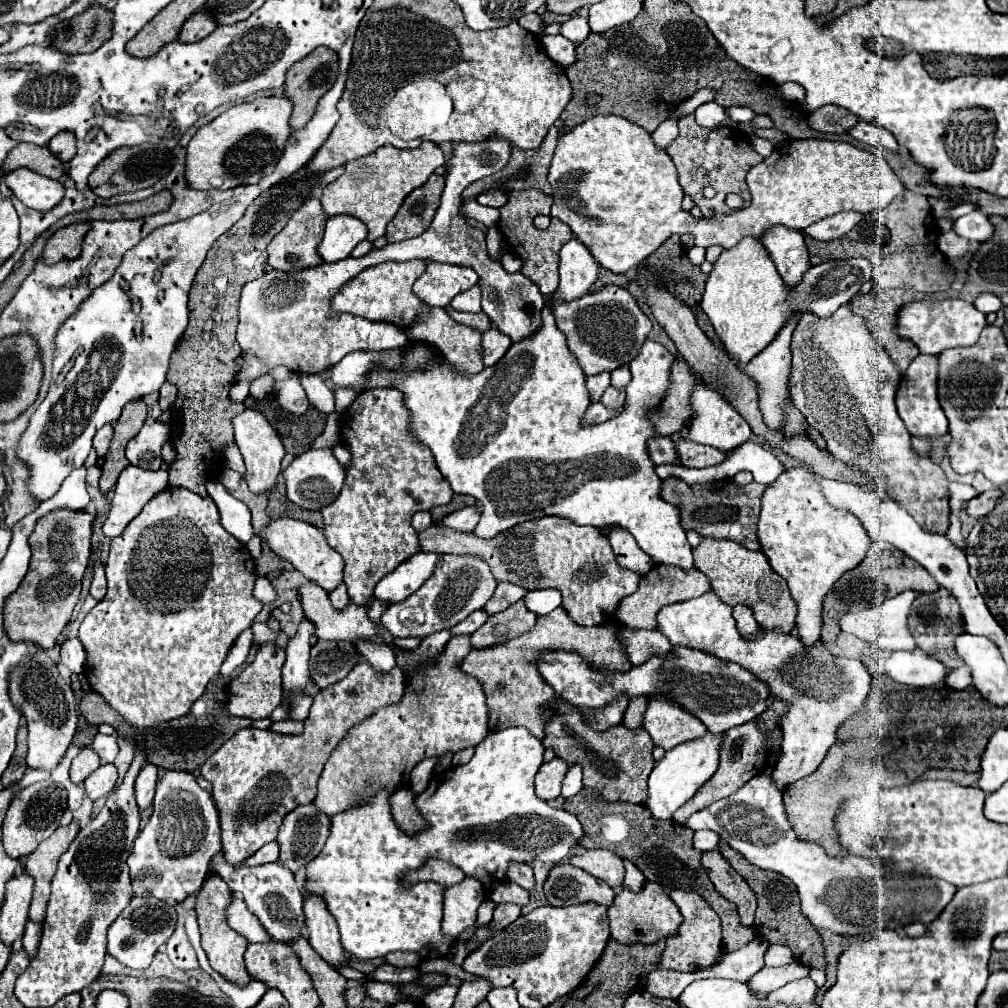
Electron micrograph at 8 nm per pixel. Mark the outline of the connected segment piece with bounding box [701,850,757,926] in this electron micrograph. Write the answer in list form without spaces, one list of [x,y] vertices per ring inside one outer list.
[[[715,850],[715,852],[705,852],[701,858],[701,866],[705,868],[709,880],[713,882],[715,890],[729,902],[737,906],[739,918],[743,926],[753,926],[755,918],[755,892],[743,882],[743,878],[725,862],[725,858]]]

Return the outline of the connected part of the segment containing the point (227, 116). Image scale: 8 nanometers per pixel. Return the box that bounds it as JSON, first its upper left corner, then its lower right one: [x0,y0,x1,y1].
[185,96,293,190]

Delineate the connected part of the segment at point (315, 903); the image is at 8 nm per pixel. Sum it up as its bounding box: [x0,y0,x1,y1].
[303,894,347,970]

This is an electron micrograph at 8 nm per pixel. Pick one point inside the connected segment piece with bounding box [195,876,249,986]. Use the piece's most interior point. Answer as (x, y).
(225, 949)

